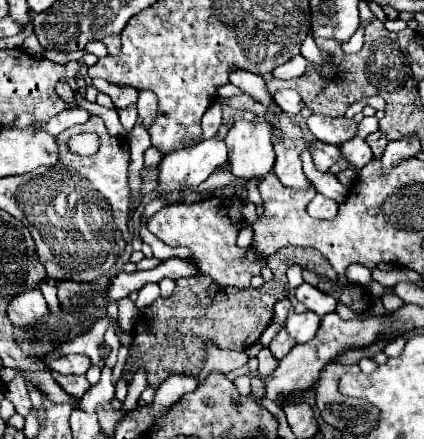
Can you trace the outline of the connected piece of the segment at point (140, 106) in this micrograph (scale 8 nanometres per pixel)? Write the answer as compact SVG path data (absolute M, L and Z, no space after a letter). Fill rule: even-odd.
M149 90L139 92L139 100L137 100L137 110L139 110L139 120L145 128L149 128L153 124L153 118L157 118L157 110L159 110L159 102L157 96Z

